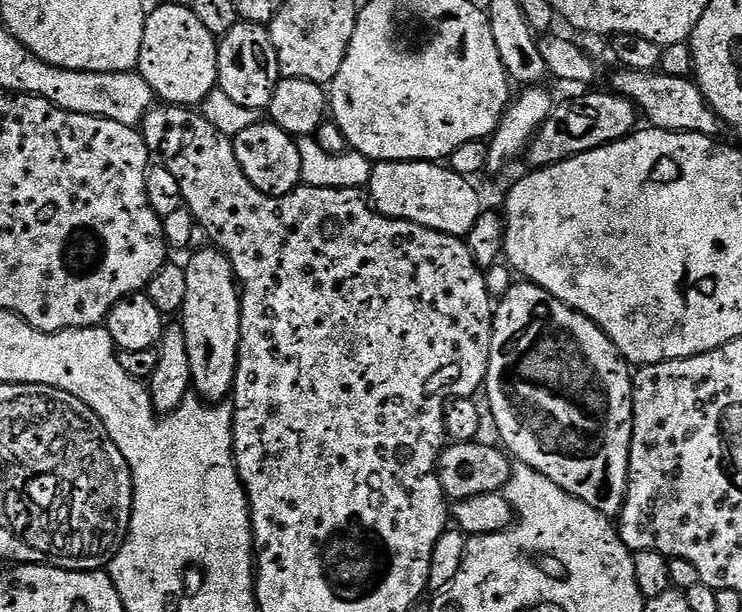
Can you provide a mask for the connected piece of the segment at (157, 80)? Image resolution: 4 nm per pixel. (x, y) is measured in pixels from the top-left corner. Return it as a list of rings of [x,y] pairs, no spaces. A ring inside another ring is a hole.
[[[164,2],[160,4],[156,9],[149,11],[144,18],[144,37],[142,38],[142,54],[140,55],[140,63],[138,65],[138,71],[141,78],[152,87],[153,93],[157,97],[160,96],[165,105],[168,106],[200,106],[203,105],[204,99],[218,88],[218,54],[216,53],[218,47],[217,37],[210,34],[210,30],[206,30],[206,26],[202,26],[202,22],[198,22],[198,18],[192,12],[189,6],[174,6],[171,2]]]

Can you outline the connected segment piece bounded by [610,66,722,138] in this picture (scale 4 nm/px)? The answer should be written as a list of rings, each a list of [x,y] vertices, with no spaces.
[[[617,67],[612,76],[611,91],[618,96],[625,96],[631,104],[648,119],[647,123],[654,128],[667,132],[689,132],[702,134],[713,138],[719,137],[722,122],[716,116],[715,110],[706,102],[702,90],[696,85],[695,79],[671,77],[661,70],[654,72],[639,72],[633,68]]]

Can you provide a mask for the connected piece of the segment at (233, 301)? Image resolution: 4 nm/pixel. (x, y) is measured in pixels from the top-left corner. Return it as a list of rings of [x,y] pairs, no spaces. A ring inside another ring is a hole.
[[[204,246],[193,251],[183,265],[186,270],[186,302],[182,313],[182,327],[186,348],[190,354],[192,387],[205,401],[224,402],[233,395],[236,387],[236,371],[240,361],[240,297],[242,295],[236,278],[236,271],[228,255],[215,246]]]

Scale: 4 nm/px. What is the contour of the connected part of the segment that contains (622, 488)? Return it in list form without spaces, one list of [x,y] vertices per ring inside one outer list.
[[[519,282],[504,297],[499,297],[492,317],[492,345],[490,346],[490,362],[488,363],[488,377],[484,379],[483,391],[488,392],[488,408],[492,411],[492,420],[496,423],[496,432],[500,435],[499,443],[519,463],[538,470],[550,482],[562,486],[566,494],[586,502],[586,506],[594,506],[602,515],[609,518],[619,517],[624,508],[624,499],[628,493],[628,467],[630,466],[630,442],[632,441],[632,381],[633,369],[625,360],[622,353],[616,349],[614,342],[590,318],[581,312],[576,312],[566,302],[554,298],[546,290],[531,282]]]

